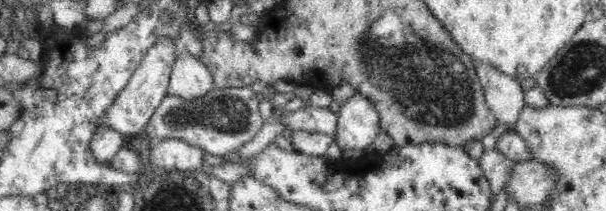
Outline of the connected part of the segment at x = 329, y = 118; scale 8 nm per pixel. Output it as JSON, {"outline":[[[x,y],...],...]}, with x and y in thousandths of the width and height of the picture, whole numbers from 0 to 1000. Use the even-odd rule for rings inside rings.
{"outline":[[[510,498],[493,512],[493,521],[483,526],[483,536],[467,540],[460,583],[477,602],[482,626],[517,621],[536,630],[550,649],[558,573],[558,540],[550,536],[543,507],[530,512]]]}

